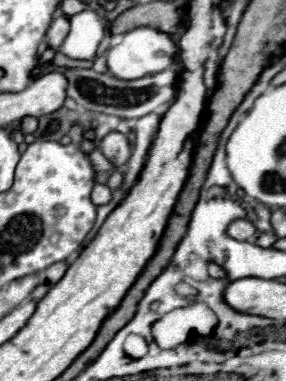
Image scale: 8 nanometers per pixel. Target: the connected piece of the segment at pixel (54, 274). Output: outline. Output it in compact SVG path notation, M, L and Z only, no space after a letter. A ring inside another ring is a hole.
M58 262L58 264L52 264L50 268L46 268L44 270L44 282L48 284L48 286L54 286L62 276L64 276L64 272L66 272L66 262Z

